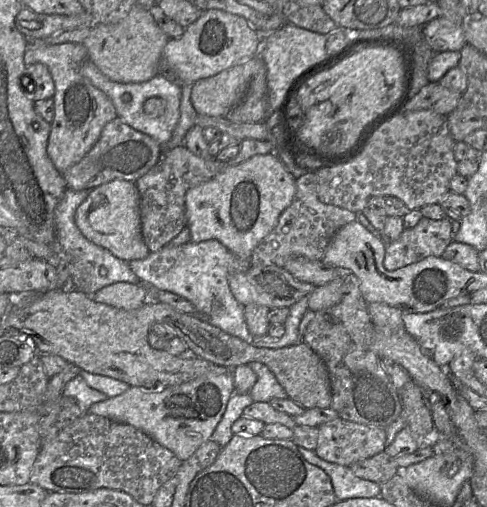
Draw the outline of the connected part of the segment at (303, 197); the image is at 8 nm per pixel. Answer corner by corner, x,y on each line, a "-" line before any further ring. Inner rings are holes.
313,171
296,178
296,192
291,204
281,213
275,228
255,247
250,257
251,266
284,266
290,257
302,256
321,260
335,235
344,225
356,220
356,213
321,202
318,198
318,181

